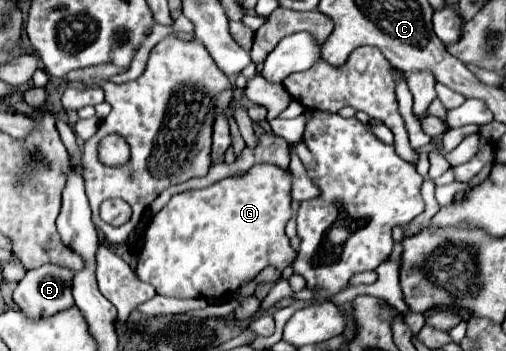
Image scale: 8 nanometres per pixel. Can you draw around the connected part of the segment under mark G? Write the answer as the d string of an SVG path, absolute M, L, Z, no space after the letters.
M259 163L241 177L227 177L207 189L173 195L147 225L145 243L135 269L137 277L153 285L157 295L163 297L215 299L225 293L235 293L241 283L251 283L265 267L275 267L283 273L283 269L289 267L297 255L285 235L285 225L293 217L291 185L293 175L289 169L273 163Z

